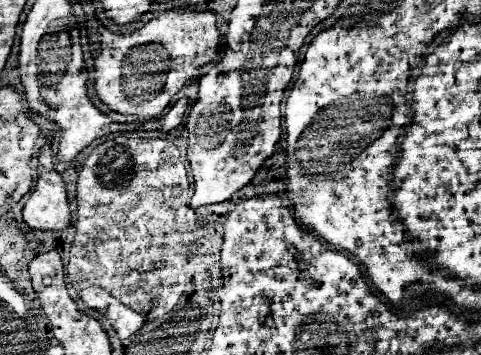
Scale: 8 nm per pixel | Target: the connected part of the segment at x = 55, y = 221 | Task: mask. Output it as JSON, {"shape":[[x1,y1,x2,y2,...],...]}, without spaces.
{"shape":[[42,171,40,179,36,181,36,191,28,197,22,217,28,227,32,229,52,229,60,231,70,223,70,203,66,183,62,175,52,171]]}

